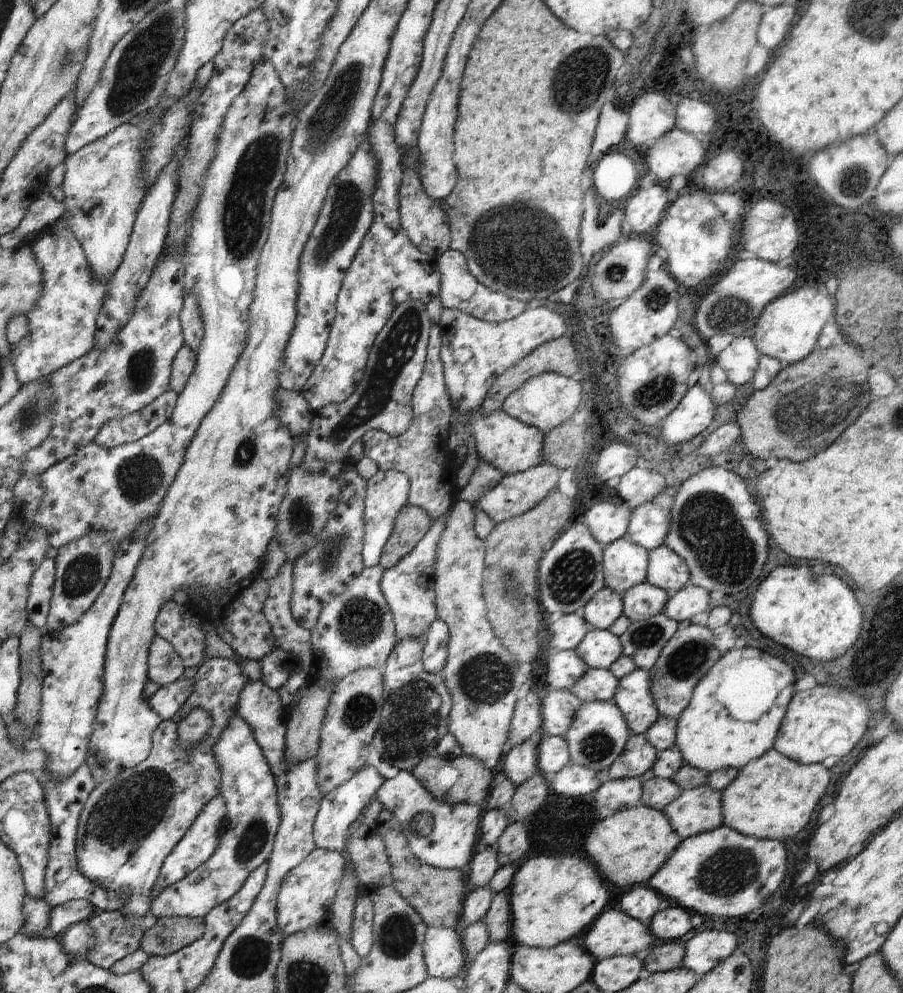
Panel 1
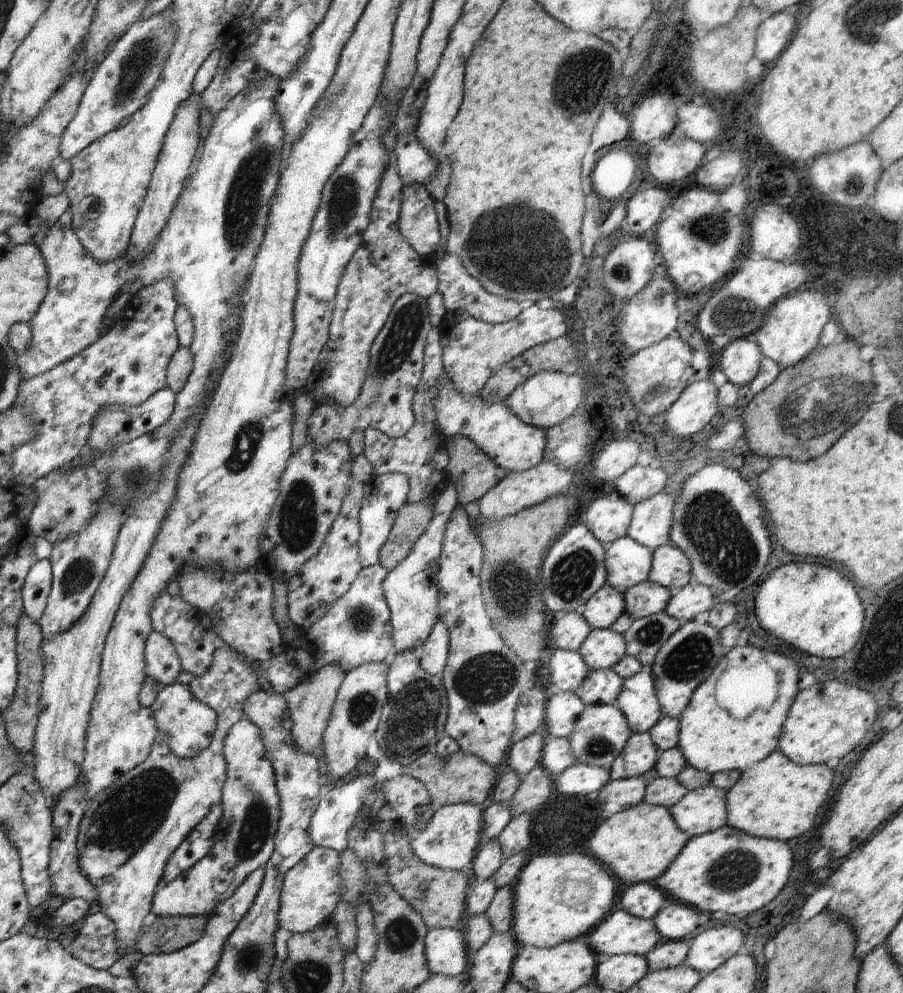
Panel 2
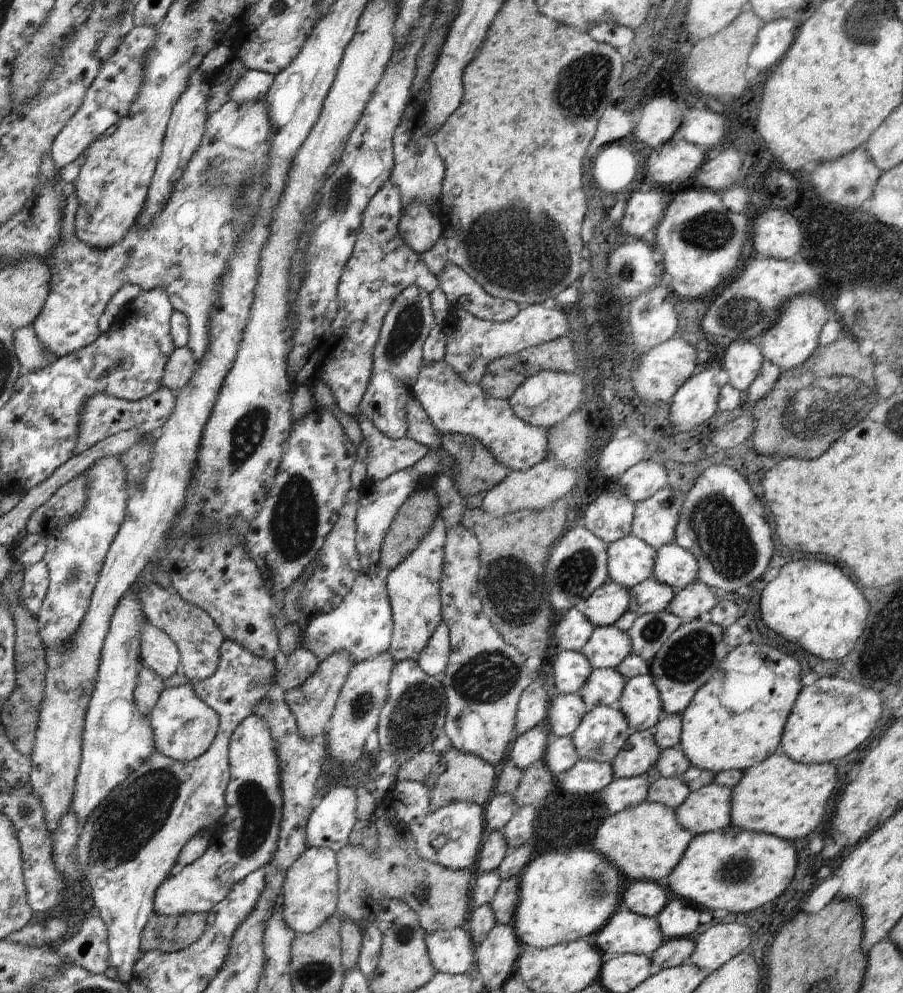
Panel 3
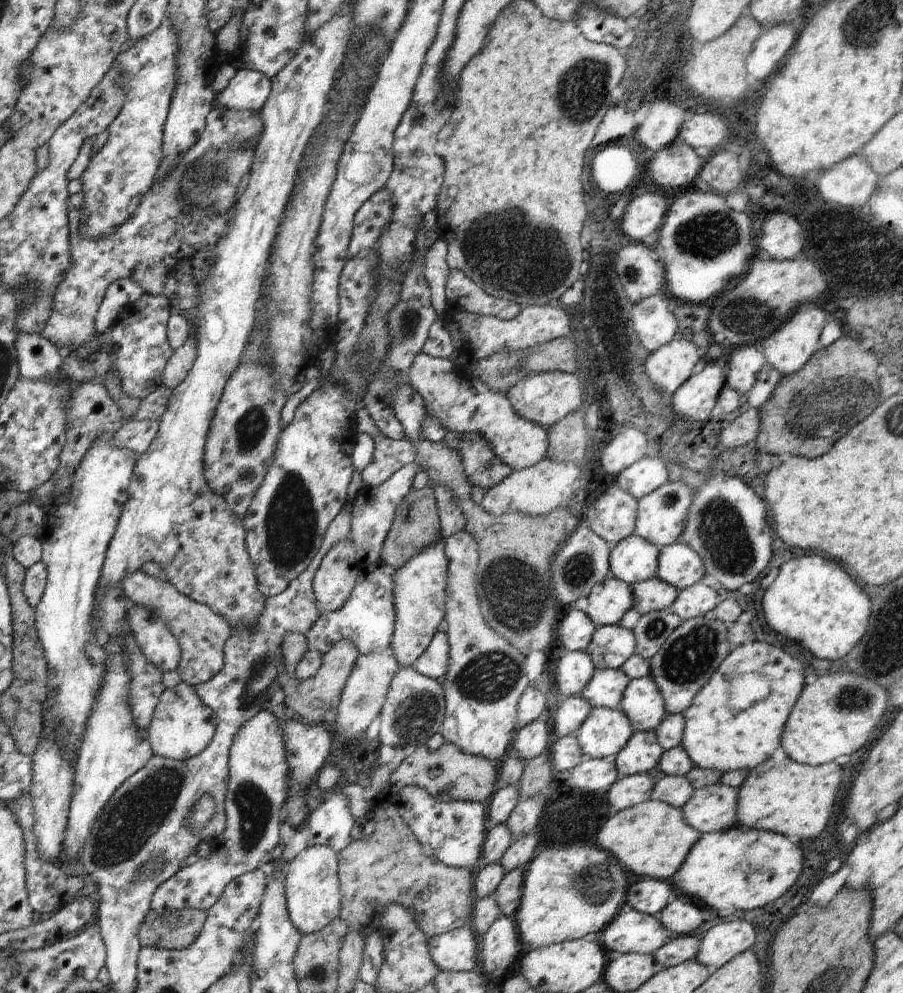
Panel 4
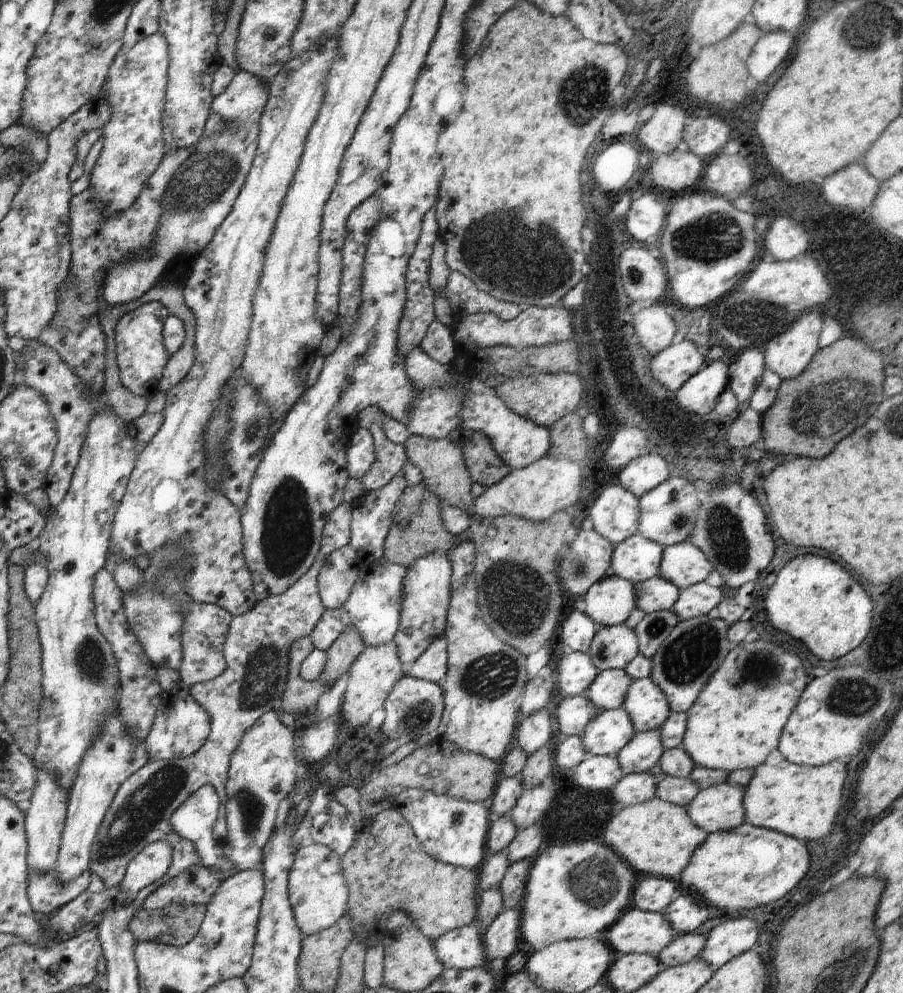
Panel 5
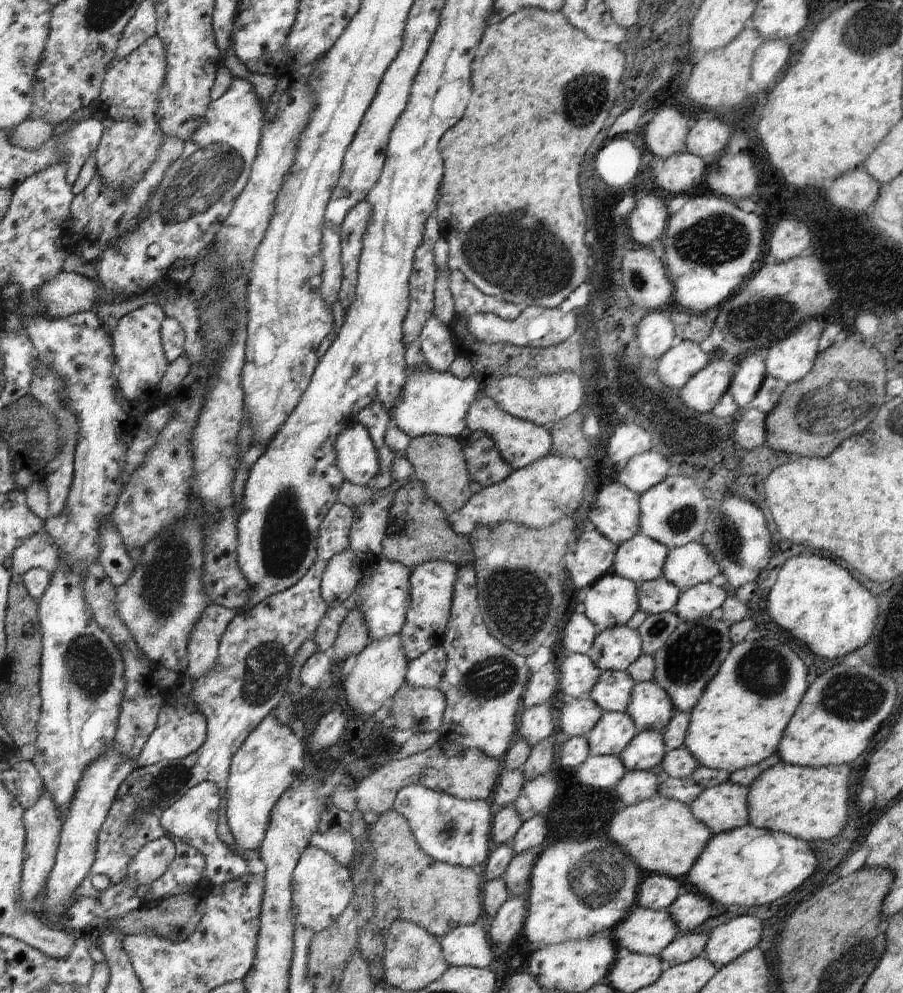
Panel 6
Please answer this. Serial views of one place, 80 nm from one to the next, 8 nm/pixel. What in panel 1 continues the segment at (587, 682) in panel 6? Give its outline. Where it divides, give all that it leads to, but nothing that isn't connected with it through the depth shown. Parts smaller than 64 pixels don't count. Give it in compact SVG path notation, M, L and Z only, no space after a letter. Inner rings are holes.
M574 649L567 651L550 650L541 661L546 665L546 680L551 690L569 690L589 669Z

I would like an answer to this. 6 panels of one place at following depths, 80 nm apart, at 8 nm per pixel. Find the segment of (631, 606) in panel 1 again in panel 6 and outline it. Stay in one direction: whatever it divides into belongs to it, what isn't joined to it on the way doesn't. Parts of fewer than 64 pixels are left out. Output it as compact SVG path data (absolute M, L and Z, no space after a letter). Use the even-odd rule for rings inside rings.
M664 576L638 584L637 589L639 608L648 615L672 611L682 591Z

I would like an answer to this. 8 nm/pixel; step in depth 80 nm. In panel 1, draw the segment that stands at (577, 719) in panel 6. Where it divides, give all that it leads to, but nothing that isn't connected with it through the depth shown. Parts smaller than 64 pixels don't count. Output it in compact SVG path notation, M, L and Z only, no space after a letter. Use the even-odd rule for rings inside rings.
M550 689L541 700L543 735L563 737L575 720L575 712L578 712L582 703L569 690Z

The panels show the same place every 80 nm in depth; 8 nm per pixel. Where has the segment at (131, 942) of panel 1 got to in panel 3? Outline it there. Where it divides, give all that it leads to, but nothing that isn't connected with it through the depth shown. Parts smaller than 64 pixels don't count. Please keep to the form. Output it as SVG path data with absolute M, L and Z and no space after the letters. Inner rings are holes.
M91 912L73 938L51 951L57 952L67 965L75 964L94 974L104 973L111 966L107 936L106 923Z

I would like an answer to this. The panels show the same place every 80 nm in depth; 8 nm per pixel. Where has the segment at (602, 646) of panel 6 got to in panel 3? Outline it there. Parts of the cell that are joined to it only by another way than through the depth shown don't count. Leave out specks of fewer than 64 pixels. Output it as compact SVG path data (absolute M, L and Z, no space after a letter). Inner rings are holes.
M614 625L594 627L592 636L579 651L593 669L615 669L631 653L631 638Z

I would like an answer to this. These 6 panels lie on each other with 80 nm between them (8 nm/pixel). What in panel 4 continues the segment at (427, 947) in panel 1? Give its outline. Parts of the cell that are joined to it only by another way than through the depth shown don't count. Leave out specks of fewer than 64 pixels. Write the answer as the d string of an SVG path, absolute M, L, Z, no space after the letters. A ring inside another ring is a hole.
M460 927L429 937L429 953L441 971L469 971L479 966L480 941L475 934Z

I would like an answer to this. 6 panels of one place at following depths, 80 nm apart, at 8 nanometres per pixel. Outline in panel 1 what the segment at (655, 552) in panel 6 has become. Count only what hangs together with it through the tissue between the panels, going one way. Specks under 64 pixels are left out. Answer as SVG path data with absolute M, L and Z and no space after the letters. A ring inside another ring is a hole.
M622 537L603 545L603 577L605 586L618 594L646 580L648 551Z

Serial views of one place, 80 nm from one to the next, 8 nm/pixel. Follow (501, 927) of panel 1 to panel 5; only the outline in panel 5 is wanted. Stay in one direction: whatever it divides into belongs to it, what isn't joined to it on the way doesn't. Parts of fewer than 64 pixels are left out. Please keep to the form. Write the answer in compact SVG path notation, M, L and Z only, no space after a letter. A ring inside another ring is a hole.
M536 852L530 858L524 858L524 860L518 860L518 862L509 865L508 871L499 885L504 908L521 908L522 901L525 899L530 868L532 868L537 855Z

